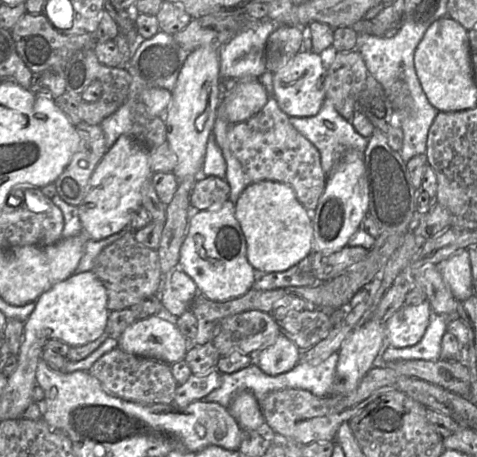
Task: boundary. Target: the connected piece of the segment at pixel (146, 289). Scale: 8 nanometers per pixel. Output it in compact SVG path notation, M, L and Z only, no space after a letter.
M127 233L106 247L97 257L92 270L107 290L107 308L110 312L130 308L157 294L159 289L161 270L158 253L137 242L133 233Z

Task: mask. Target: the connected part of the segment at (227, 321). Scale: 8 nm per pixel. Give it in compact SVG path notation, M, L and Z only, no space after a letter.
M247 311L221 320L211 343L220 356L231 352L254 355L281 335L278 321L270 313Z

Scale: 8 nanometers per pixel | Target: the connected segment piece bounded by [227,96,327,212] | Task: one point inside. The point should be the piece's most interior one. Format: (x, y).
(268, 147)

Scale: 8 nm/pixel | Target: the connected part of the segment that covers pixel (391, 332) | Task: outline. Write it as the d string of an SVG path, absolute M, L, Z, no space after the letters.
M428 300L418 305L404 305L386 323L386 342L394 347L409 347L423 337L432 315Z

